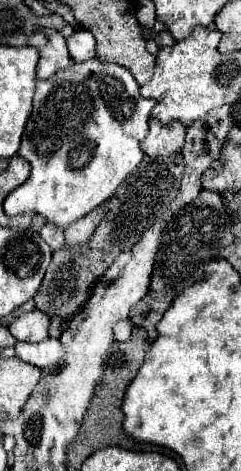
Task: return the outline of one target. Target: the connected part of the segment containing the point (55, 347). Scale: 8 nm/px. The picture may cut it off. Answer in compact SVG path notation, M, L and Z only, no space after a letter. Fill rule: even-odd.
M46 338L42 342L18 342L16 344L16 356L28 364L34 364L38 368L46 368L50 364L56 364L64 356L64 348L60 340Z

